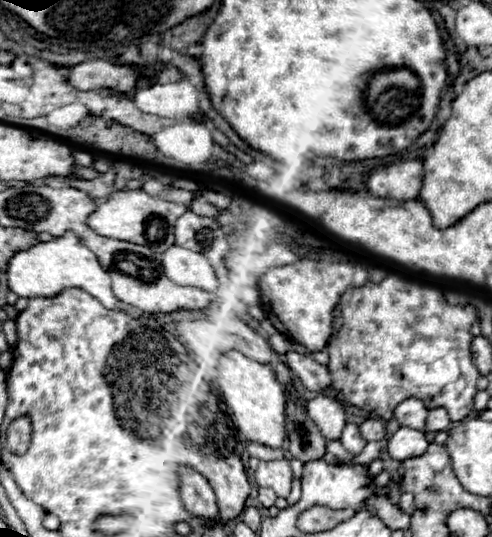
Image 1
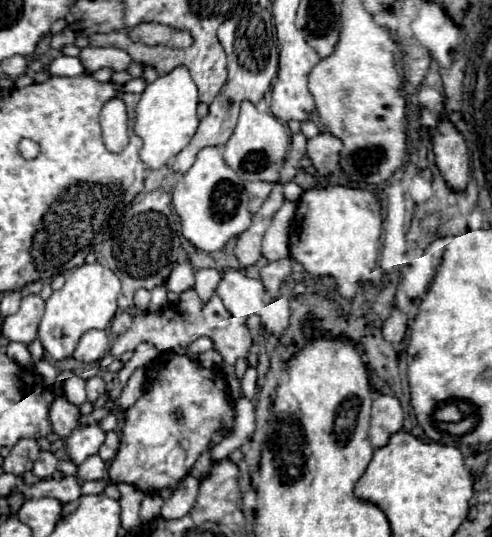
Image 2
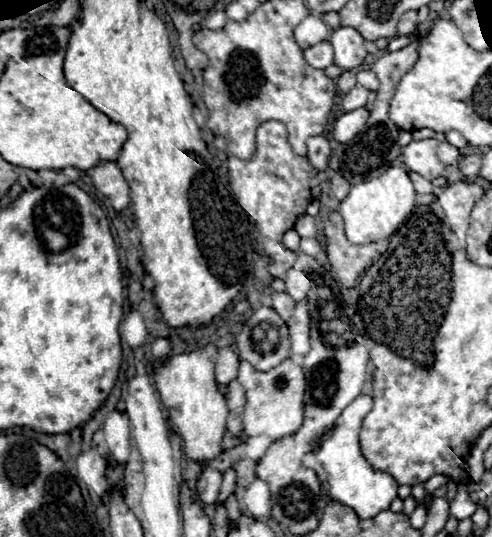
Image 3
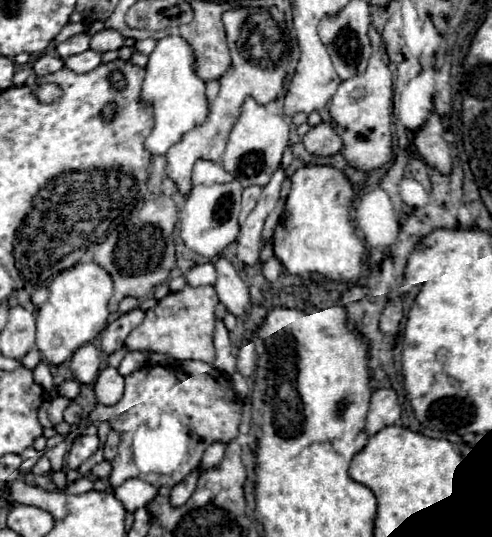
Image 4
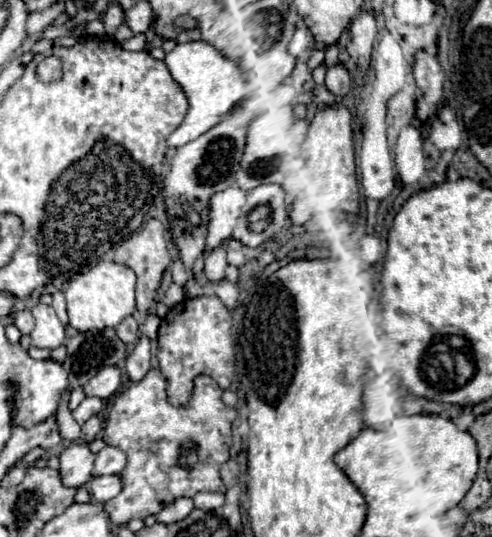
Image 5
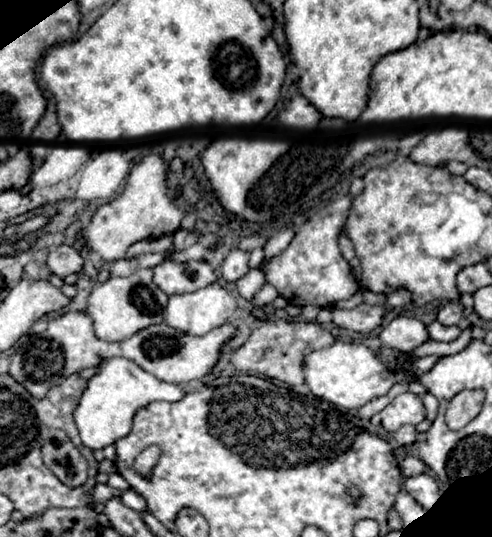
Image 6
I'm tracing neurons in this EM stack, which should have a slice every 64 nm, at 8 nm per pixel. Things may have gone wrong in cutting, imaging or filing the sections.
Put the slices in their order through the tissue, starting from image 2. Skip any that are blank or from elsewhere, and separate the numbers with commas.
2, 4, 6, 1, 5, 3

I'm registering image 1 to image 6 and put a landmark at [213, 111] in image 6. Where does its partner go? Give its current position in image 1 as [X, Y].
[342, 115]

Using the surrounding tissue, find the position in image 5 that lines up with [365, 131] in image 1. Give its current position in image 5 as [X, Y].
[414, 348]

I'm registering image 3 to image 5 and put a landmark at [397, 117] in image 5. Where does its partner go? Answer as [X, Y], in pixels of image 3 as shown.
[139, 468]

